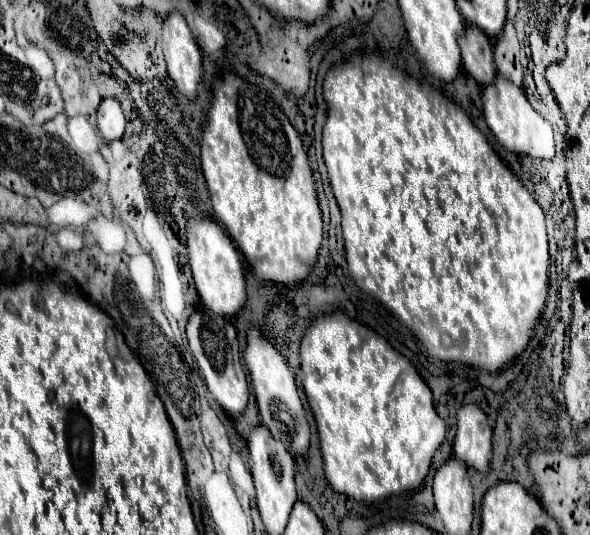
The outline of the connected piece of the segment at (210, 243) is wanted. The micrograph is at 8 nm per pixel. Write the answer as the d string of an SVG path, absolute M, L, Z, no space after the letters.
M205 216L189 220L187 246L189 246L189 264L193 270L193 280L201 302L217 316L225 316L227 320L233 320L241 312L247 300L241 254L233 246L227 232L215 220Z

